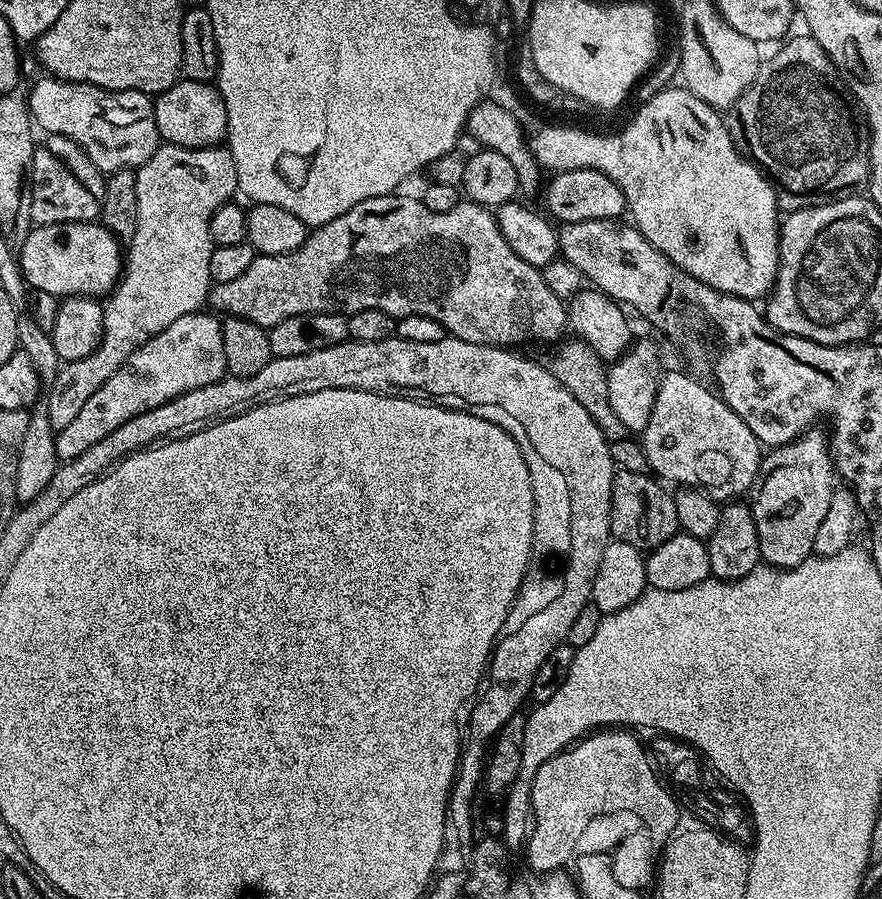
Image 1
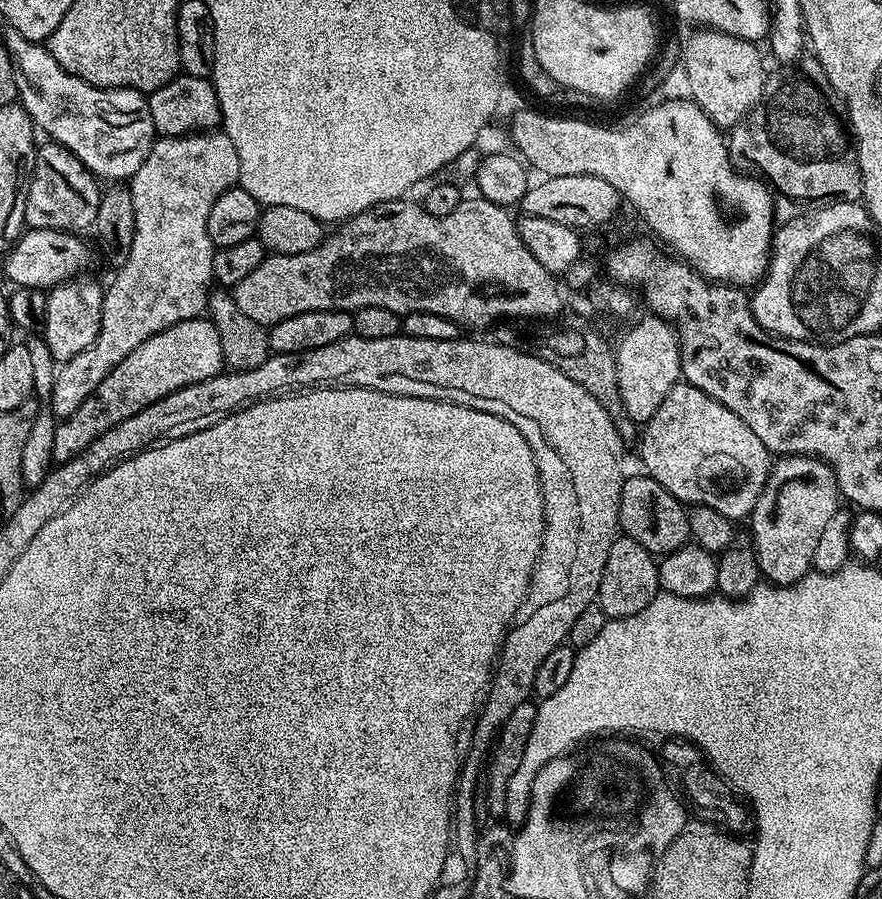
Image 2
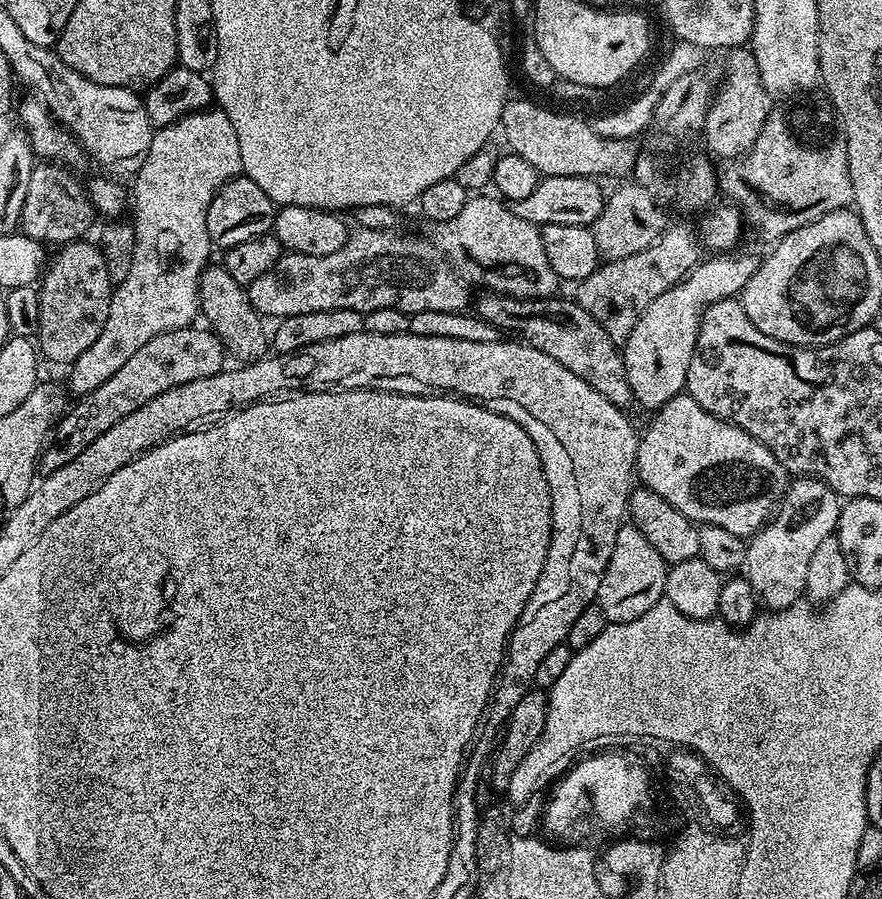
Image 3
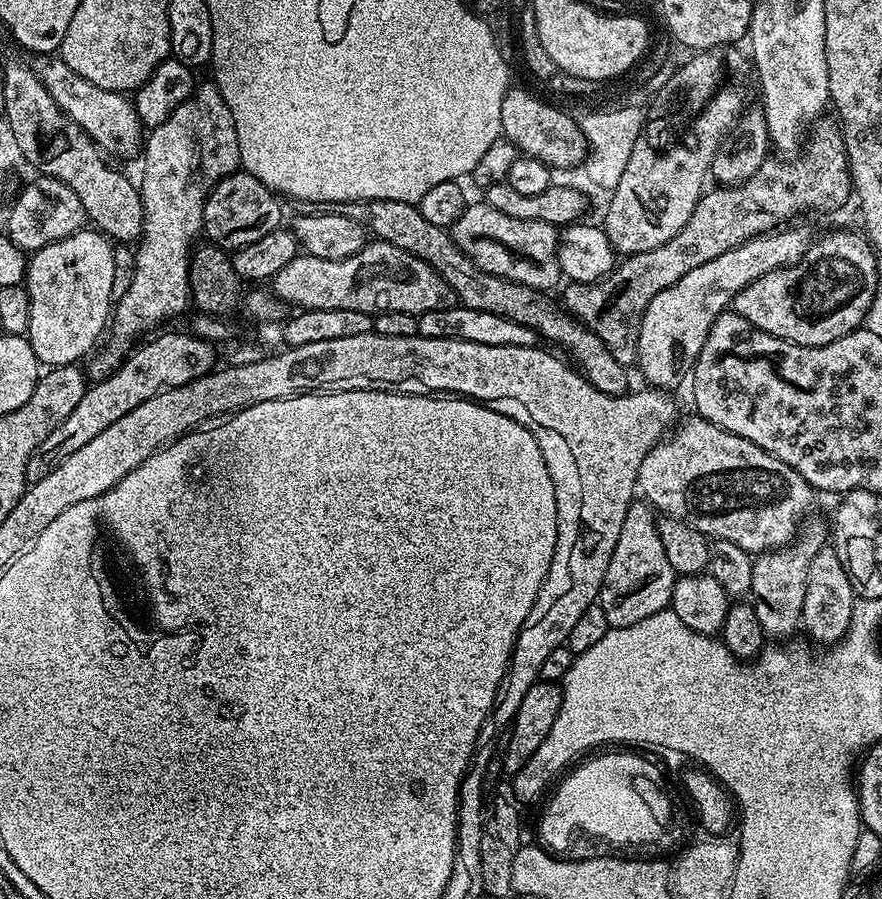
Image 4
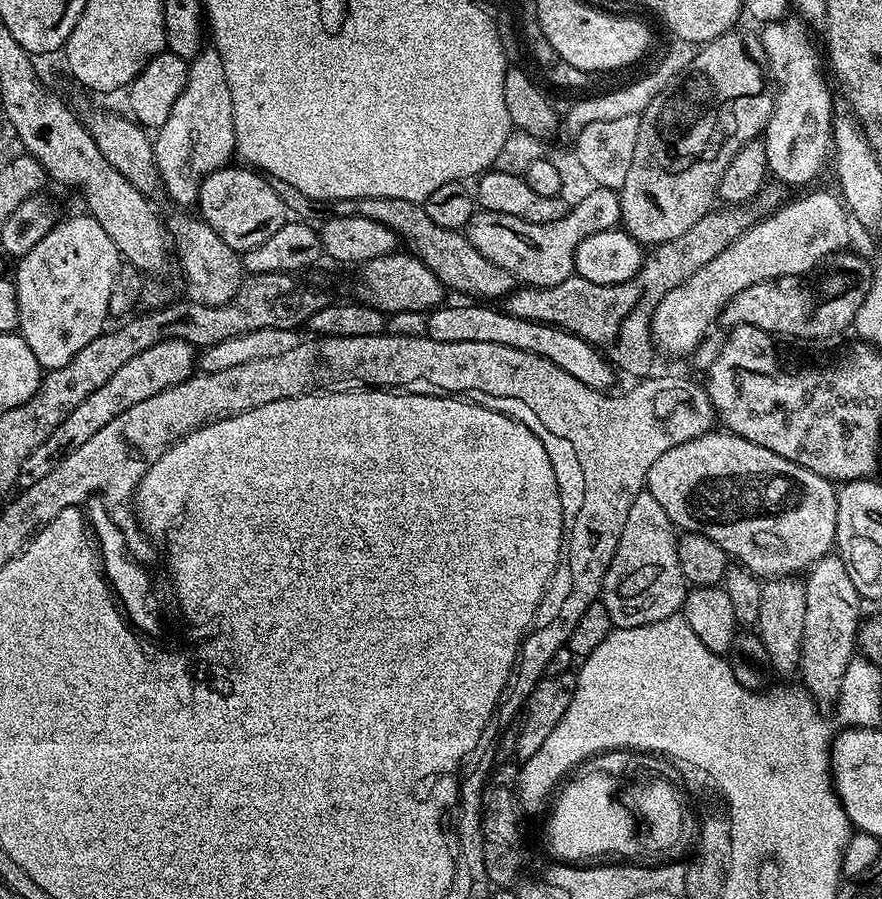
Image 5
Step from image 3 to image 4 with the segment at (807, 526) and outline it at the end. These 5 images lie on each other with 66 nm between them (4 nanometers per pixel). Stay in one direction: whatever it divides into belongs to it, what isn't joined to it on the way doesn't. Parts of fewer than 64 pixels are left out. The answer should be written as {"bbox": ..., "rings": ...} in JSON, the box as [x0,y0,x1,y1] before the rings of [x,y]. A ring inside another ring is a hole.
{"bbox":[751,524,826,642],"rings":[[[820,524],[805,527],[793,539],[792,543],[785,544],[767,554],[760,554],[752,561],[754,578],[752,579],[751,595],[756,596],[754,607],[758,614],[758,622],[762,626],[765,637],[780,642],[784,636],[792,636],[801,627],[802,606],[806,602],[806,578],[810,575],[810,562],[814,554],[826,544],[826,528]]]}

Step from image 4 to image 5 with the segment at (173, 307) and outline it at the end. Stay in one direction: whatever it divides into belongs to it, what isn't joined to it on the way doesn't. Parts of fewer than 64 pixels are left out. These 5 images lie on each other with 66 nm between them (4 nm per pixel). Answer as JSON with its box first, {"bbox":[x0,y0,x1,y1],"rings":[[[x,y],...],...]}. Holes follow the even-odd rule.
{"bbox":[152,47,237,206],"rings":[[[205,47],[190,61],[186,86],[178,102],[174,102],[170,118],[155,129],[152,149],[163,191],[168,191],[176,206],[195,205],[200,199],[200,183],[204,178],[233,163],[237,155],[234,106],[230,86],[226,86],[226,70],[222,70],[222,58],[215,47]]]}

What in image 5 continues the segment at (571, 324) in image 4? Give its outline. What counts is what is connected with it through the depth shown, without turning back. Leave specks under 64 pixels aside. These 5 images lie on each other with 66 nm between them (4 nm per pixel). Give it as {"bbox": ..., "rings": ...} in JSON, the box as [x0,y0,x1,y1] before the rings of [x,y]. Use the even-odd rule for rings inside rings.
{"bbox":[334,198,518,302],"rings":[[[342,198],[335,201],[334,212],[337,216],[357,216],[358,218],[374,218],[374,222],[382,222],[390,230],[394,230],[397,237],[408,239],[406,245],[409,253],[416,257],[434,273],[445,289],[456,292],[465,292],[468,298],[483,298],[488,302],[503,301],[505,296],[509,296],[515,288],[518,287],[518,281],[515,276],[510,274],[502,266],[490,262],[483,254],[468,241],[467,235],[463,231],[446,226],[434,226],[430,214],[426,214],[423,203],[415,204],[406,198]]]}

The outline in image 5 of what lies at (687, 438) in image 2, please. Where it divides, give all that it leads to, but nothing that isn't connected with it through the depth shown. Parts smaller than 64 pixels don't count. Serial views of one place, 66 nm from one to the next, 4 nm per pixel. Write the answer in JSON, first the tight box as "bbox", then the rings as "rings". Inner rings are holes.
{"bbox":[646,430,842,578],"rings":[[[727,430],[703,432],[690,442],[666,450],[650,466],[646,490],[658,498],[677,529],[710,538],[739,567],[747,568],[757,578],[807,573],[813,564],[833,551],[836,527],[842,518],[838,488],[833,481]]]}

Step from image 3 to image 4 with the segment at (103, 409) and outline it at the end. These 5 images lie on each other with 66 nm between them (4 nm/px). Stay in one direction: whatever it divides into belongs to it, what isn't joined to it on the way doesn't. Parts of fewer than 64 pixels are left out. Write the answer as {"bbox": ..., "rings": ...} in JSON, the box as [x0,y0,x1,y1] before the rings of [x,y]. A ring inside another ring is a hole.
{"bbox":[26,330,217,484],"rings":[[[188,330],[163,332],[156,334],[161,336],[153,335],[148,338],[153,340],[145,339],[141,348],[133,347],[125,355],[118,370],[114,370],[114,374],[85,387],[82,402],[78,402],[78,406],[70,410],[70,418],[66,418],[66,422],[62,422],[62,426],[53,430],[37,446],[34,454],[30,454],[30,462],[26,462],[28,484],[42,482],[42,478],[46,478],[46,474],[50,474],[50,470],[54,470],[63,460],[70,458],[74,450],[82,450],[82,446],[98,438],[98,434],[102,434],[102,430],[106,430],[110,422],[118,422],[122,414],[130,414],[130,410],[142,406],[146,398],[154,398],[154,394],[165,392],[167,388],[186,386],[186,382],[194,382],[194,378],[202,378],[213,371],[217,363],[216,352],[209,341]]]}

